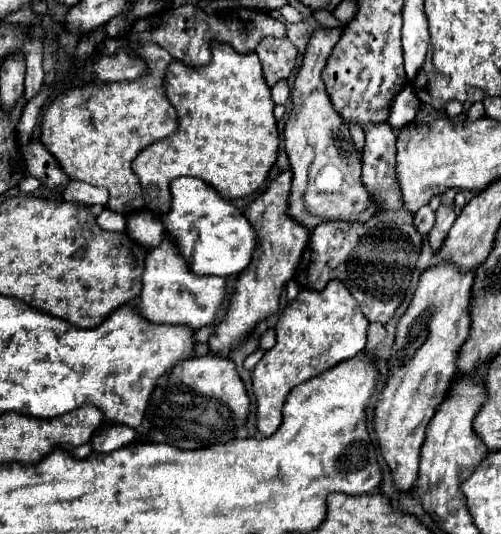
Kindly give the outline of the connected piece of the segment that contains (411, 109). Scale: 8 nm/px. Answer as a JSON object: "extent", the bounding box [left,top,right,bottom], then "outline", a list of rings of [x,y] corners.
{"extent":[388,86,420,128],"outline":[[[406,86],[394,100],[392,104],[392,110],[390,110],[390,118],[388,118],[388,124],[392,128],[404,128],[406,124],[410,124],[418,112],[418,106],[420,106],[420,100],[416,98],[414,94],[414,88],[412,86]]]}

